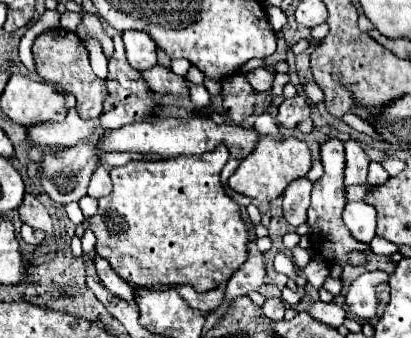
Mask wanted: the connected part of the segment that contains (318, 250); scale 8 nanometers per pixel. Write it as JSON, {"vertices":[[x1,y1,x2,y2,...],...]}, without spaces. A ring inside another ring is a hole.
{"vertices":[[331,138,327,140,325,144,321,144,321,162,323,162,323,168,325,168,325,174,313,184,313,192,311,192,311,206,309,206,309,228,311,228,311,250,315,254,321,254,325,260,329,262,337,262,341,264,343,272,341,272,341,282,343,282,343,290,339,296,335,296,335,304,343,306,343,300,345,300,345,292,347,292,347,286,363,272,369,272,369,270,385,270,387,274,391,274,395,270,395,262,389,258,389,256,379,256,375,252,371,252,369,244,363,244,359,240,355,240,351,236,351,232,347,232,347,226,343,224,341,220,341,212,343,212,343,206,345,206,345,184,343,184,343,168,345,168,345,150,343,150,343,142,337,140,337,138],[351,250,363,250,367,252,367,264,365,266,349,266,347,262,347,256]]}

